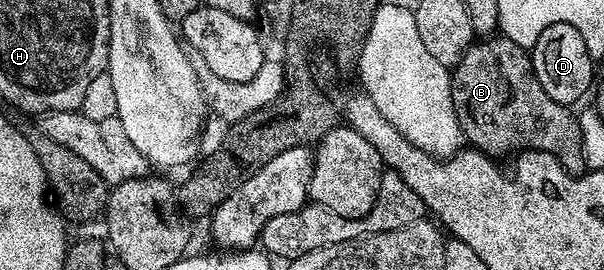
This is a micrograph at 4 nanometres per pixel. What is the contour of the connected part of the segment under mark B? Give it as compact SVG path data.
M494 34L470 44L469 49L462 54L460 64L452 69L451 94L461 133L476 151L494 158L502 158L508 152L517 154L522 150L546 152L556 158L572 176L579 176L586 171L581 131L574 109L568 104L555 102L555 98L551 98L551 94L539 86L539 78L533 73L530 53L515 46L515 42L505 36Z

